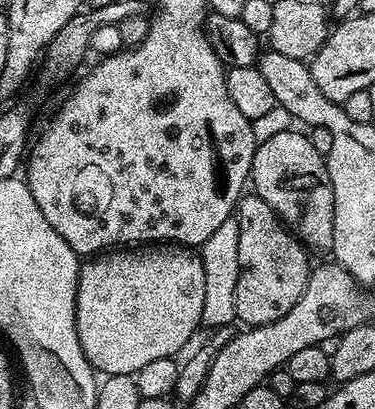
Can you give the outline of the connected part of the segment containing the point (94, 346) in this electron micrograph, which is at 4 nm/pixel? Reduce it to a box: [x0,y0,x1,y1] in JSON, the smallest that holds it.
[77,243,205,375]

